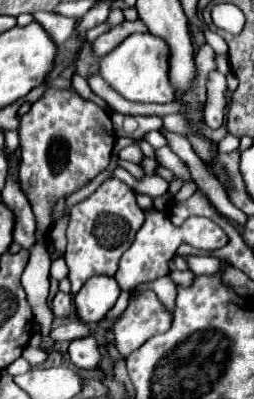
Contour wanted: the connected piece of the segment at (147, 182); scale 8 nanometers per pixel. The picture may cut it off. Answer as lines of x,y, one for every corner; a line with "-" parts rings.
121,167
115,169
113,177
125,181
129,187
133,187
135,191
139,191
139,193
143,193
143,195
149,195
151,199
165,195
165,193
167,193
167,187
169,187
169,183
167,183
165,179
161,179
159,175
145,175
145,177
141,177
141,179
135,179
129,171
125,171
125,169
121,169

